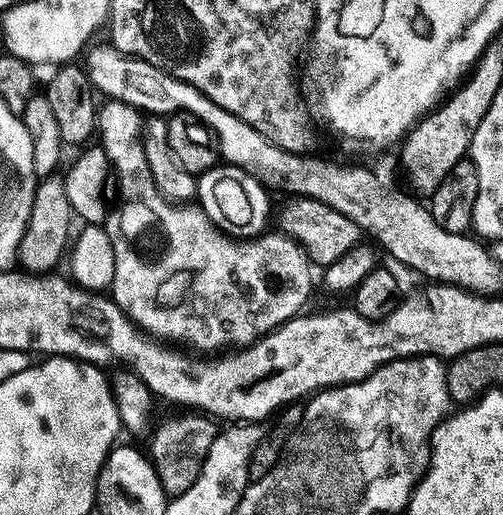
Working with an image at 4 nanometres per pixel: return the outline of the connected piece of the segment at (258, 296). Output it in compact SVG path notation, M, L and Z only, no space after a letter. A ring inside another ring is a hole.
M111 99L105 100L98 109L98 141L99 148L103 149L108 157L108 164L114 174L114 181L120 184L120 197L124 200L124 206L120 209L120 214L113 216L107 222L108 235L113 243L114 251L114 275L110 286L110 296L116 302L116 306L122 310L128 318L136 324L136 328L153 338L164 343L174 343L170 341L181 341L184 345L193 345L196 349L224 349L227 345L238 345L234 347L247 347L253 345L266 334L291 321L293 317L301 312L300 309L308 301L308 296L312 293L312 269L313 262L309 261L308 254L283 232L268 233L261 232L251 239L237 239L227 233L223 233L218 226L211 221L204 210L192 203L173 203L167 201L158 191L158 187L152 178L150 167L146 163L146 151L142 140L142 113L132 105L127 105L121 101Z

